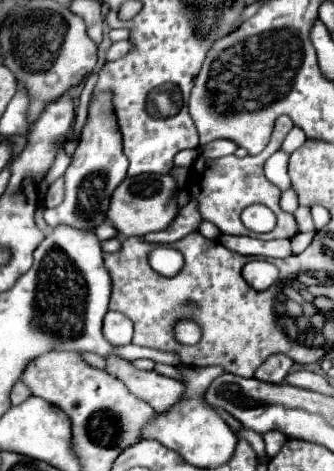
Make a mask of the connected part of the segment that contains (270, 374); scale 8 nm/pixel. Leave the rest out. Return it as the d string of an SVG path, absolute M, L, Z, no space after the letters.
M276 353L276 355L270 355L262 367L258 367L254 377L258 377L260 381L266 381L266 383L285 383L285 377L289 373L290 367L292 367L290 357Z

